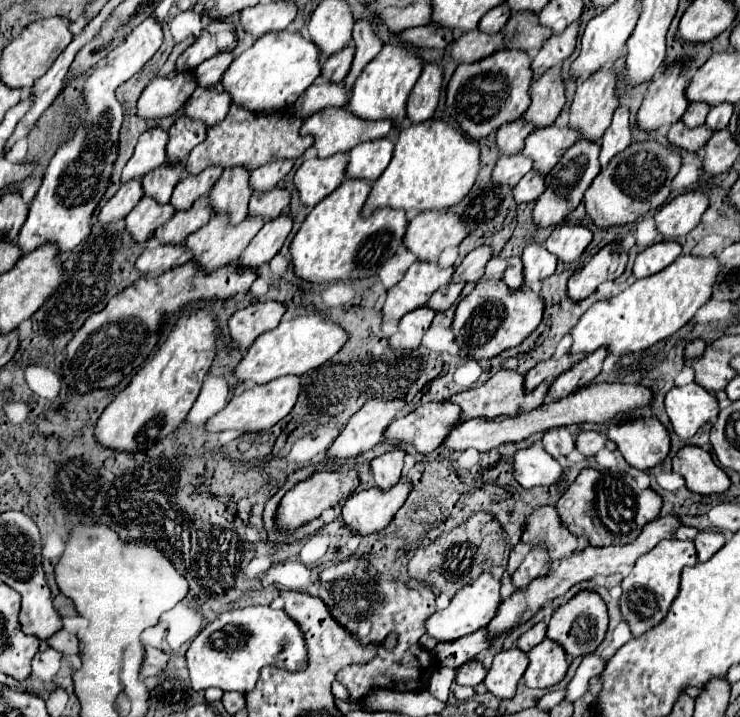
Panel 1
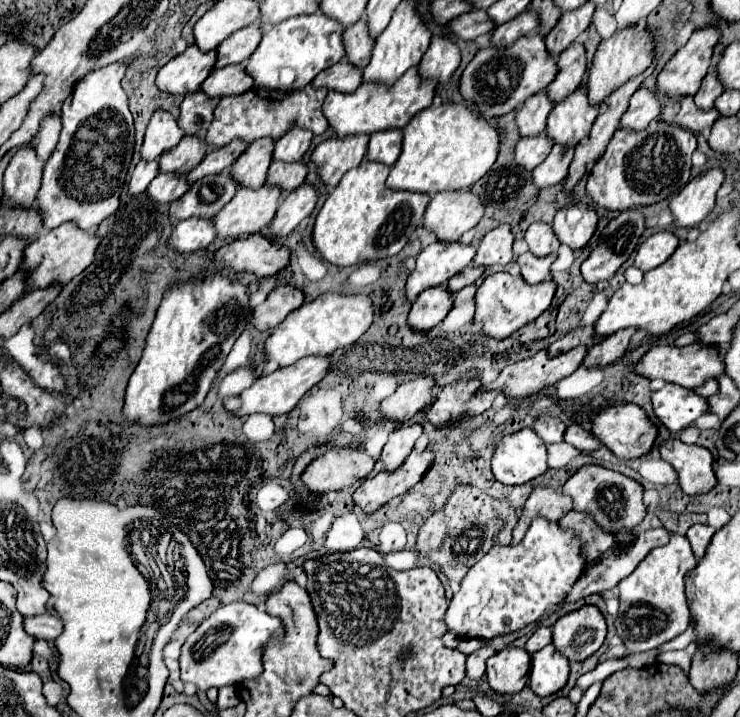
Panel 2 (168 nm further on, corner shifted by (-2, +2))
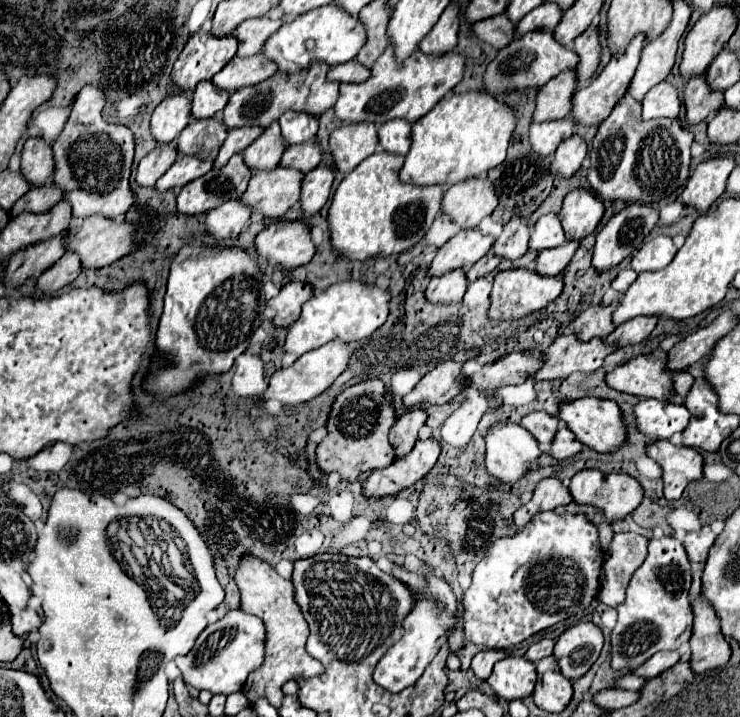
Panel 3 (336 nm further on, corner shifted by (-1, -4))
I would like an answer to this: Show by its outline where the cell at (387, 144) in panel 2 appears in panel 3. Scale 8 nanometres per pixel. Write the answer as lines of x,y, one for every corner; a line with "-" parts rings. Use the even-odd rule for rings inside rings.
386,121
386,125
380,125
378,129
378,139
380,139
380,149
396,155
406,155
410,149
410,133
412,123
408,121

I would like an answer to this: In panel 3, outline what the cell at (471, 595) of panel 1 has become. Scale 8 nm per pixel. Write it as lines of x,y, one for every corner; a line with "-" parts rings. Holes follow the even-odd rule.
536,513
514,537
494,541
474,569
472,585
462,599
466,639
488,649
508,649
558,621
586,611
596,599
602,565
604,551
598,529
582,513

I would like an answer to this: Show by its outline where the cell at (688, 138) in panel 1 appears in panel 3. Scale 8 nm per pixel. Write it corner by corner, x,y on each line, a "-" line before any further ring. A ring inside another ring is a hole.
696,75
688,81
684,89
686,115
690,123
700,123
708,119
708,115
716,113
724,103
724,93
710,93
710,85
706,85
706,75

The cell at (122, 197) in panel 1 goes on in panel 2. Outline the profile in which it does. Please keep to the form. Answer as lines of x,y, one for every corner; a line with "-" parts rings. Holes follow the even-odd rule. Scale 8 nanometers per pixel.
139,161
135,171
133,171
133,177
131,177
129,185
127,185
127,193
129,195
143,193
149,187
149,183
157,177
157,171
159,171
157,161
149,161
149,163
147,161

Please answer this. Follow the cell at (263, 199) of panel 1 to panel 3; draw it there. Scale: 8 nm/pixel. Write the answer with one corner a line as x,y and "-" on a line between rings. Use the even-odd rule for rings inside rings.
316,143
290,145
290,147
286,147
286,151
280,159
280,165
308,173
320,163
320,157
322,157
322,147

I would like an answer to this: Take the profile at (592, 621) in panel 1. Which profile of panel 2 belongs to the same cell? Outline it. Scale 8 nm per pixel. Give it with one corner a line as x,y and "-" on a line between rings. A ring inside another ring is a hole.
583,605
557,619
553,625
553,645
569,661
583,661
605,641
607,623
599,607

